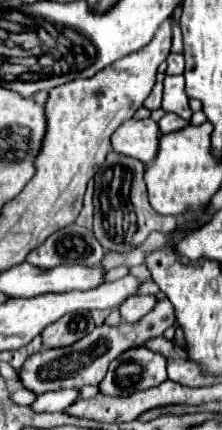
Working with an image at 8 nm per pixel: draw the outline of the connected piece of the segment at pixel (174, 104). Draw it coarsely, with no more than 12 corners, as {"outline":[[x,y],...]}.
{"outline":[[166,75],[162,109],[190,121],[182,75]]}

